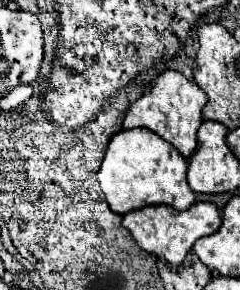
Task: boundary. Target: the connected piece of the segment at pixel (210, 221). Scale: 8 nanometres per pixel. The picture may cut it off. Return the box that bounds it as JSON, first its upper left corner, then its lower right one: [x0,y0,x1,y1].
[122,201,220,265]

